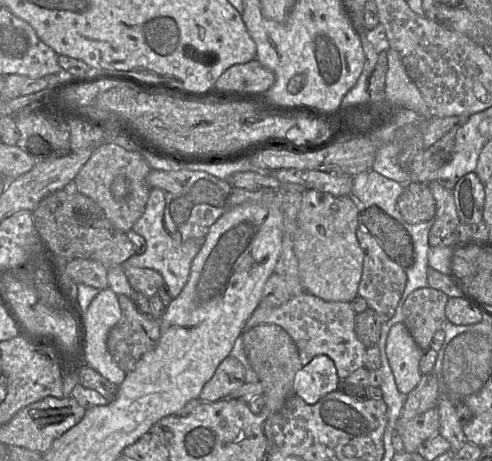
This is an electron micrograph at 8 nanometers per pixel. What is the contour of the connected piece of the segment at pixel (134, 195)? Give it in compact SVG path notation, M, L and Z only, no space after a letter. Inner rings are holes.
M105 143L82 166L73 180L73 188L97 203L109 221L127 233L144 213L151 191L146 177L151 170L139 151L128 151L116 143Z

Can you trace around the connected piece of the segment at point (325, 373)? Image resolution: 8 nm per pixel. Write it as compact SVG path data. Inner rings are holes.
M318 355L304 366L294 380L294 394L313 405L330 392L339 389L340 379L334 362Z

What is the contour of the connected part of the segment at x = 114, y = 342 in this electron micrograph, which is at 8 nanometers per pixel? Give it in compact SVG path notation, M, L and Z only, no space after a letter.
M118 295L121 318L109 331L107 348L116 364L132 372L160 339L160 321L141 314L126 295Z

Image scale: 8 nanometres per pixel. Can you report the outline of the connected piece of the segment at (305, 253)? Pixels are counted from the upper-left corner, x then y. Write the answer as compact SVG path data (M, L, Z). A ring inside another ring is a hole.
M316 189L303 193L293 250L304 290L325 301L351 302L358 295L364 252L356 232L361 206L351 196L334 196Z

